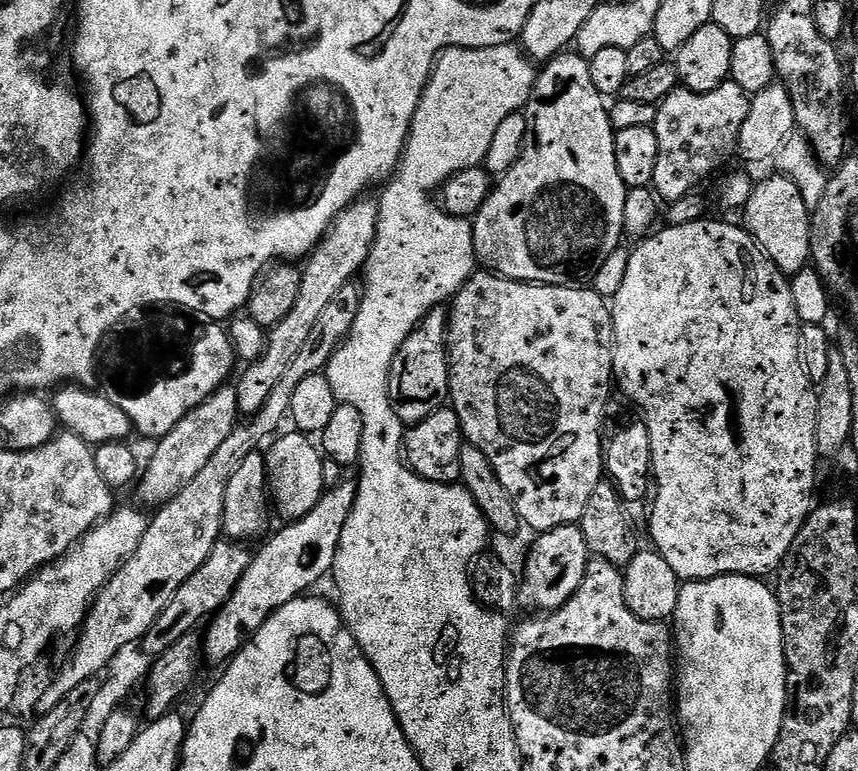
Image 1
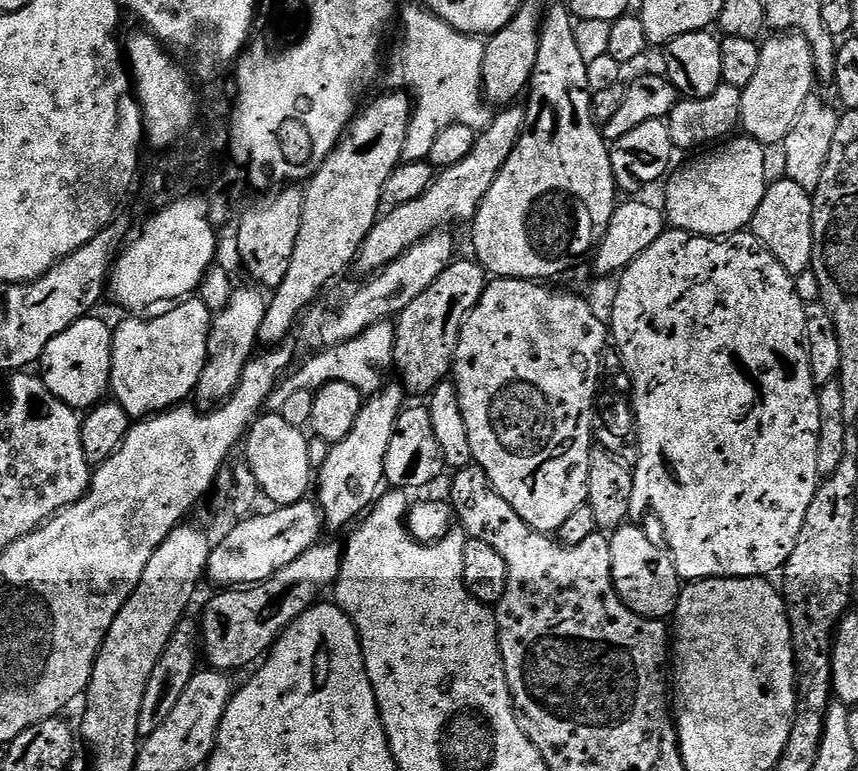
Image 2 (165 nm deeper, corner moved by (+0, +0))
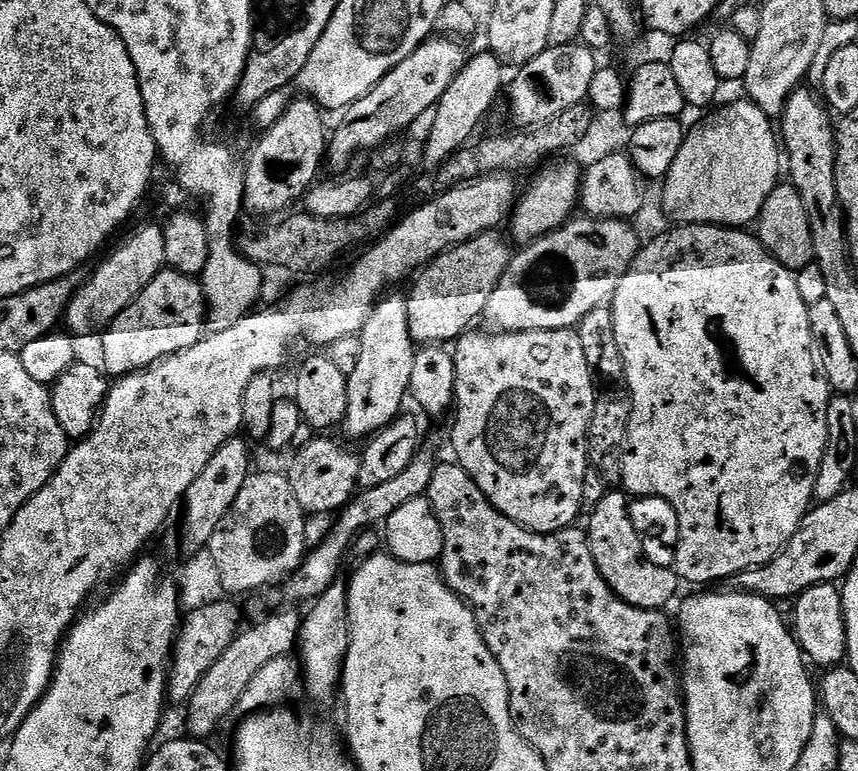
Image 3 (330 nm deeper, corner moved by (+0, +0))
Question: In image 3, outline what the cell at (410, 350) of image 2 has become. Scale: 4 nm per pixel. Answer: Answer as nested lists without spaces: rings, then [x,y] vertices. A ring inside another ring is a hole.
[[[496,230],[483,232],[482,235],[475,236],[473,240],[455,244],[453,248],[448,248],[436,259],[419,269],[418,275],[411,281],[412,293],[407,293],[406,296],[410,334],[417,345],[444,346],[449,342],[455,342],[475,325],[472,324],[475,320],[479,321],[483,317],[490,294],[494,293],[514,255],[514,248],[511,248],[513,245],[507,239],[504,241],[499,236],[500,234]]]

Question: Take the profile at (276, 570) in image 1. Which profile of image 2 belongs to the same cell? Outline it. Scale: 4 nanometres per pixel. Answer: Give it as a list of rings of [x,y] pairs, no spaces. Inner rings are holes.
[[[396,382],[385,383],[380,391],[371,393],[365,399],[360,407],[358,422],[354,422],[354,430],[350,430],[350,434],[346,434],[342,442],[331,445],[329,457],[318,472],[318,479],[314,484],[314,499],[320,505],[324,527],[329,533],[340,532],[348,523],[351,525],[359,521],[381,495],[385,487],[386,450],[390,450],[394,426],[405,407],[406,393],[403,387]]]

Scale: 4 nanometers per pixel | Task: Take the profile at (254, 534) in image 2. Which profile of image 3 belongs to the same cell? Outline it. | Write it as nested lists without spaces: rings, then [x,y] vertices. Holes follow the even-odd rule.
[[[316,434],[306,446],[293,451],[292,461],[286,468],[286,475],[298,498],[298,505],[309,517],[339,513],[358,491],[361,453],[347,448],[343,439],[331,440],[328,436],[331,435]]]

